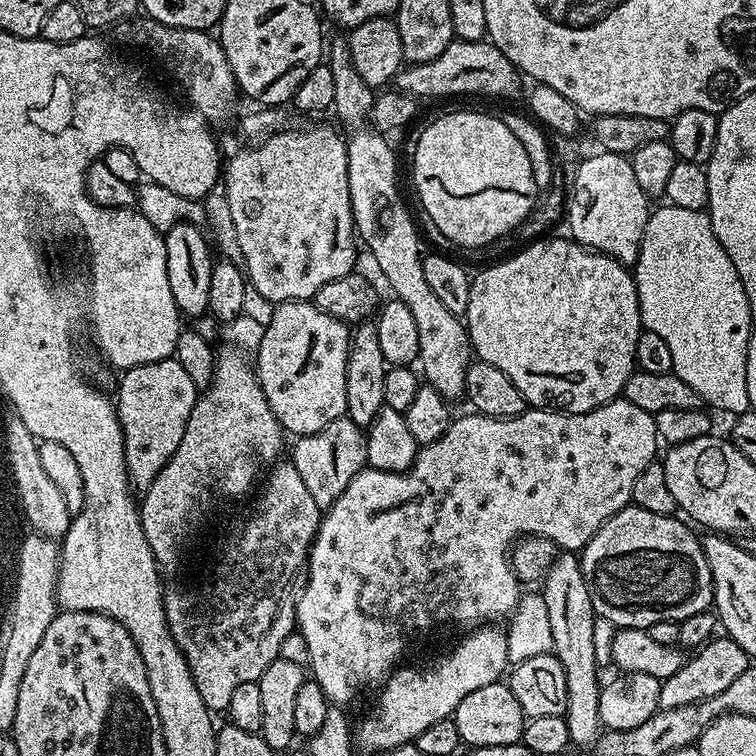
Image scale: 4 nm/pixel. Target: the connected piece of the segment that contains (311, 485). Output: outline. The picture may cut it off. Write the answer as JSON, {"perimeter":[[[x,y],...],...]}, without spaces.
{"perimeter":[[[347,415],[339,416],[330,426],[314,434],[295,437],[290,463],[298,470],[302,483],[321,510],[327,510],[350,486],[350,482],[366,467],[366,432]]]}

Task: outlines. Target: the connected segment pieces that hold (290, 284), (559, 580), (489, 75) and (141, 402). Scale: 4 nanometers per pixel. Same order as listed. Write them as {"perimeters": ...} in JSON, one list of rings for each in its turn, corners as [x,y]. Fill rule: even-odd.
{"perimeters":[[[[292,128],[274,132],[263,140],[248,146],[245,152],[240,152],[232,161],[227,161],[222,172],[225,184],[226,198],[229,200],[230,213],[237,231],[238,243],[242,248],[245,264],[242,267],[251,291],[256,292],[264,300],[272,300],[273,305],[284,304],[287,300],[311,301],[326,286],[326,282],[334,282],[343,276],[353,275],[356,264],[356,244],[358,248],[358,233],[352,222],[352,195],[348,185],[348,145],[343,135],[339,136],[332,128]]],[[[564,550],[557,555],[554,566],[550,566],[542,581],[542,595],[546,602],[546,615],[550,618],[551,655],[562,662],[566,674],[566,710],[564,720],[568,723],[572,744],[595,745],[602,735],[598,714],[598,698],[602,679],[596,673],[596,624],[598,617],[590,590],[586,586],[584,571],[580,569],[580,557],[575,551]]],[[[453,38],[450,46],[446,46],[446,50],[438,54],[438,58],[430,62],[401,67],[396,73],[394,88],[397,92],[405,92],[406,95],[417,98],[423,98],[423,96],[508,96],[519,86],[520,80],[522,81],[522,76],[517,68],[502,54],[502,50],[498,50],[487,39],[458,40]]],[[[174,358],[159,360],[158,362],[146,362],[135,364],[133,368],[123,369],[120,380],[120,389],[114,395],[116,416],[122,426],[122,438],[124,439],[124,453],[126,454],[126,466],[128,478],[137,489],[147,488],[150,482],[166,466],[166,462],[178,450],[178,442],[182,442],[182,434],[186,434],[186,422],[190,418],[190,410],[194,410],[198,395],[198,385],[182,370],[182,366]]]]}

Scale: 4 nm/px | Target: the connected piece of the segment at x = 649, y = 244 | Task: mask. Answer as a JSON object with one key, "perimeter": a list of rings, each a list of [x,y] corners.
{"perimeter":[[[669,203],[663,207],[649,215],[634,265],[641,325],[666,338],[672,359],[671,372],[682,378],[686,386],[691,386],[694,394],[698,394],[705,405],[709,404],[709,409],[721,408],[731,414],[747,412],[750,394],[746,394],[746,354],[754,317],[750,314],[742,278],[738,278],[730,254],[726,254],[722,242],[714,235],[707,211],[686,210]]]}

